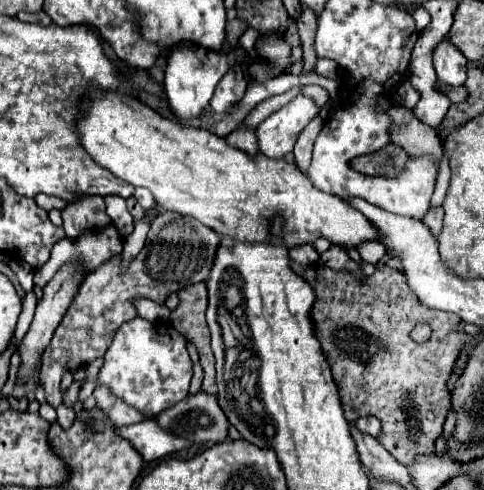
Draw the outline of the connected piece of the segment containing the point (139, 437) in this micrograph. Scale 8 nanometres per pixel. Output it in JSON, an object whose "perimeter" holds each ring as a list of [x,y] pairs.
{"perimeter":[[[153,419],[135,423],[129,427],[121,427],[121,429],[117,429],[117,433],[123,435],[125,439],[129,439],[133,443],[133,447],[145,457],[145,461],[155,461],[165,455],[191,447],[191,443],[185,441],[183,437],[163,431],[157,425],[157,421],[153,421]]]}

